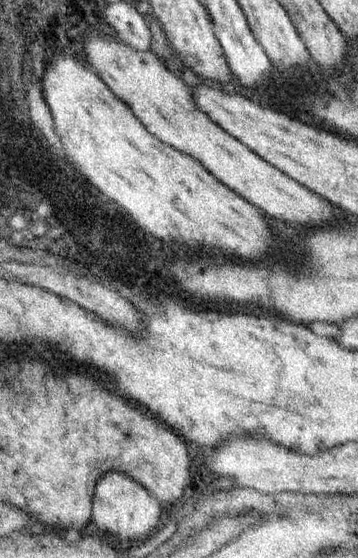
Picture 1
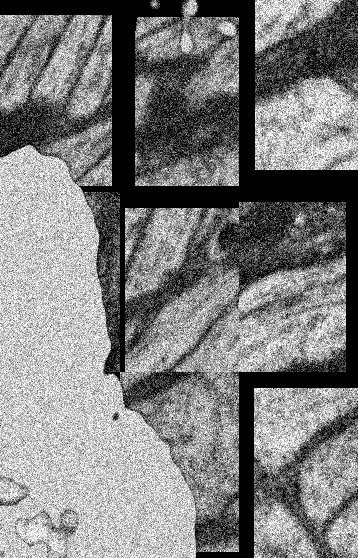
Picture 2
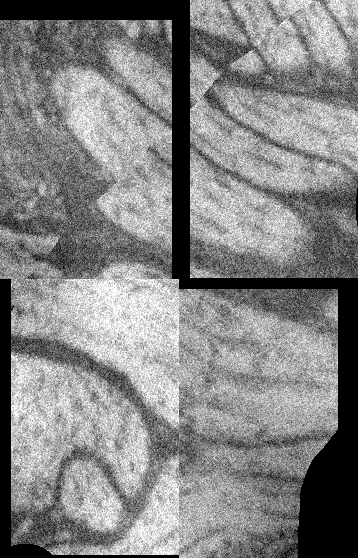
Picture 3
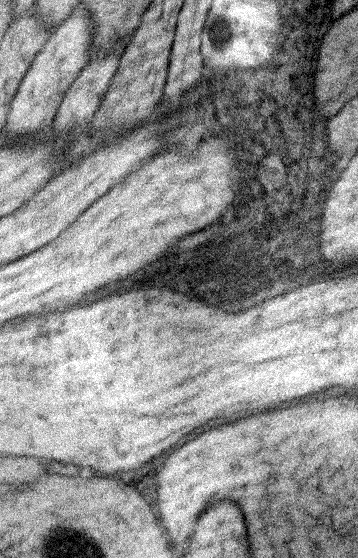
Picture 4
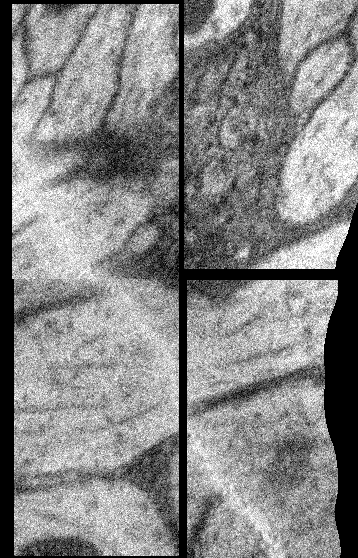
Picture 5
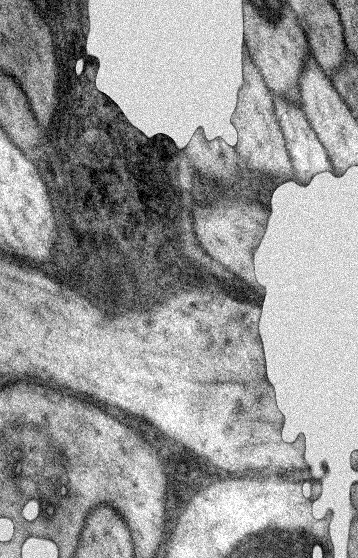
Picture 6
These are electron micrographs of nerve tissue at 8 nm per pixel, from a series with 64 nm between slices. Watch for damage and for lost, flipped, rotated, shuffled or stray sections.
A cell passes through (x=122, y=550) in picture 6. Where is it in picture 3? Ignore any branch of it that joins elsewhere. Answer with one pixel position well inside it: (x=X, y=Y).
(x=87, y=501)

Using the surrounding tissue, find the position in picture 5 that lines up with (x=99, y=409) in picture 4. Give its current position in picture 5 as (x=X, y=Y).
(x=100, y=406)

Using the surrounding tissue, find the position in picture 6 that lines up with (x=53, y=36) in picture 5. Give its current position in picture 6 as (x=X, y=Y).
(x=270, y=40)

